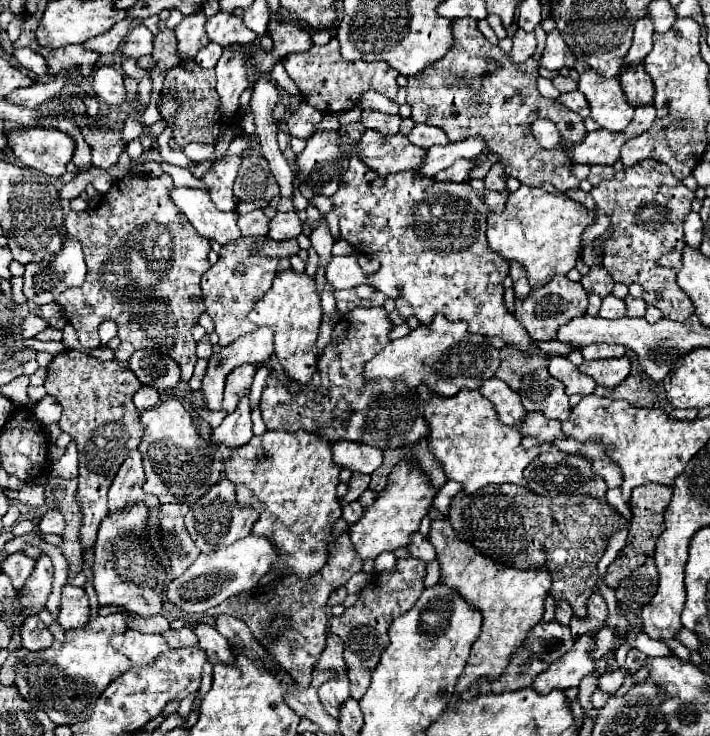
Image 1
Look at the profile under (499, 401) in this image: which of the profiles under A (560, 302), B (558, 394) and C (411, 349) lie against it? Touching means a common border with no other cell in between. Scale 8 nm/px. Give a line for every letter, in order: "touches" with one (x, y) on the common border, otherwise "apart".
A: apart
B: touches (522, 403)
C: touches (485, 380)

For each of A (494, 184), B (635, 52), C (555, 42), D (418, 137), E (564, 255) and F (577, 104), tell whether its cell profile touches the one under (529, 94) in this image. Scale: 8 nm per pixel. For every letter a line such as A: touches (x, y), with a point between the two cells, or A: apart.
A: touches (504, 168)
B: apart
C: touches (543, 50)
D: touches (437, 127)
E: touches (542, 184)
F: touches (570, 109)

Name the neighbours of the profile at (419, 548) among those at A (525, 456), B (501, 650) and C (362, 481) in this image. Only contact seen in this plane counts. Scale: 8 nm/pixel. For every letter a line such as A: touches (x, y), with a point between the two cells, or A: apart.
A: apart
B: touches (433, 546)
C: apart

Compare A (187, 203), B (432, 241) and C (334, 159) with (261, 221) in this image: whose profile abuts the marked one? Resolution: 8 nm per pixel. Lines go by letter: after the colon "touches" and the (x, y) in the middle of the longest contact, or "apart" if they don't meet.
A: touches (238, 226)
B: apart
C: apart

